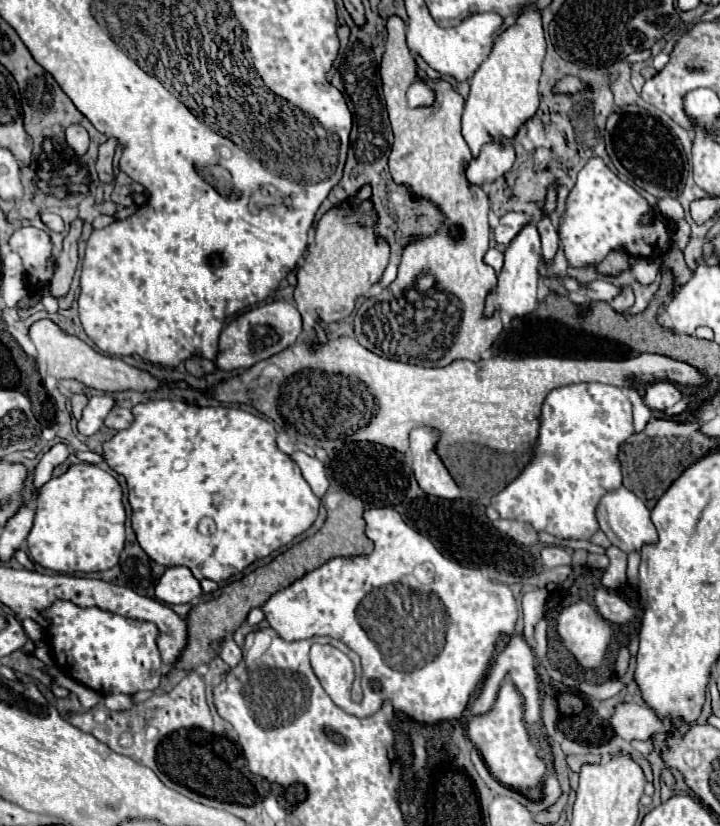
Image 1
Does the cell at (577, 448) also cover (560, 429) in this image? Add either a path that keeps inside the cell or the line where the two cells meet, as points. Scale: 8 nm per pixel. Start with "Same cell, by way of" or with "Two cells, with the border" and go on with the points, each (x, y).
Same cell, by way of (560, 440)

